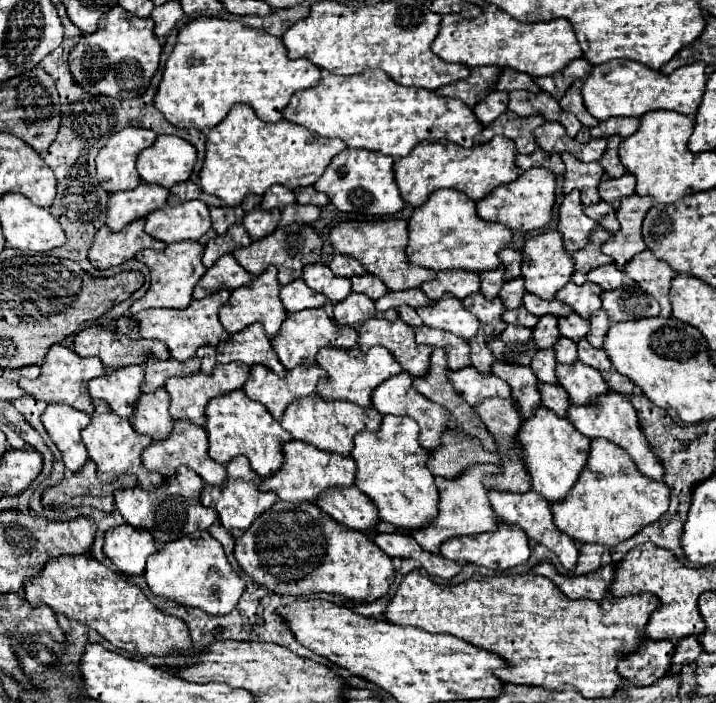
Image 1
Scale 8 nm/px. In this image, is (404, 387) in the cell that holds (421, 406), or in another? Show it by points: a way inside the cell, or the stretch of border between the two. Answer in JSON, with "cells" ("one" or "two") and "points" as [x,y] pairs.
{"cells":"one","points":[[394,397]]}

